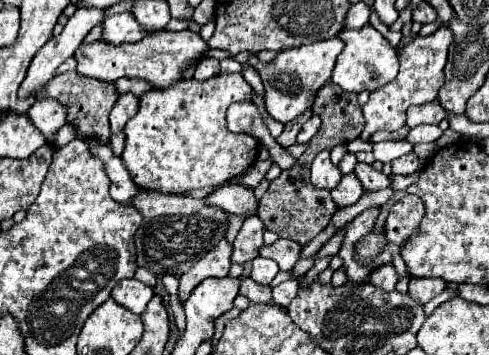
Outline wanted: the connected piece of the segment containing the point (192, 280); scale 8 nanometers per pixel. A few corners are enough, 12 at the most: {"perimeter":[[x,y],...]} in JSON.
{"perimeter":[[222,238],[180,276],[184,302],[204,278],[228,276],[232,244]]}

